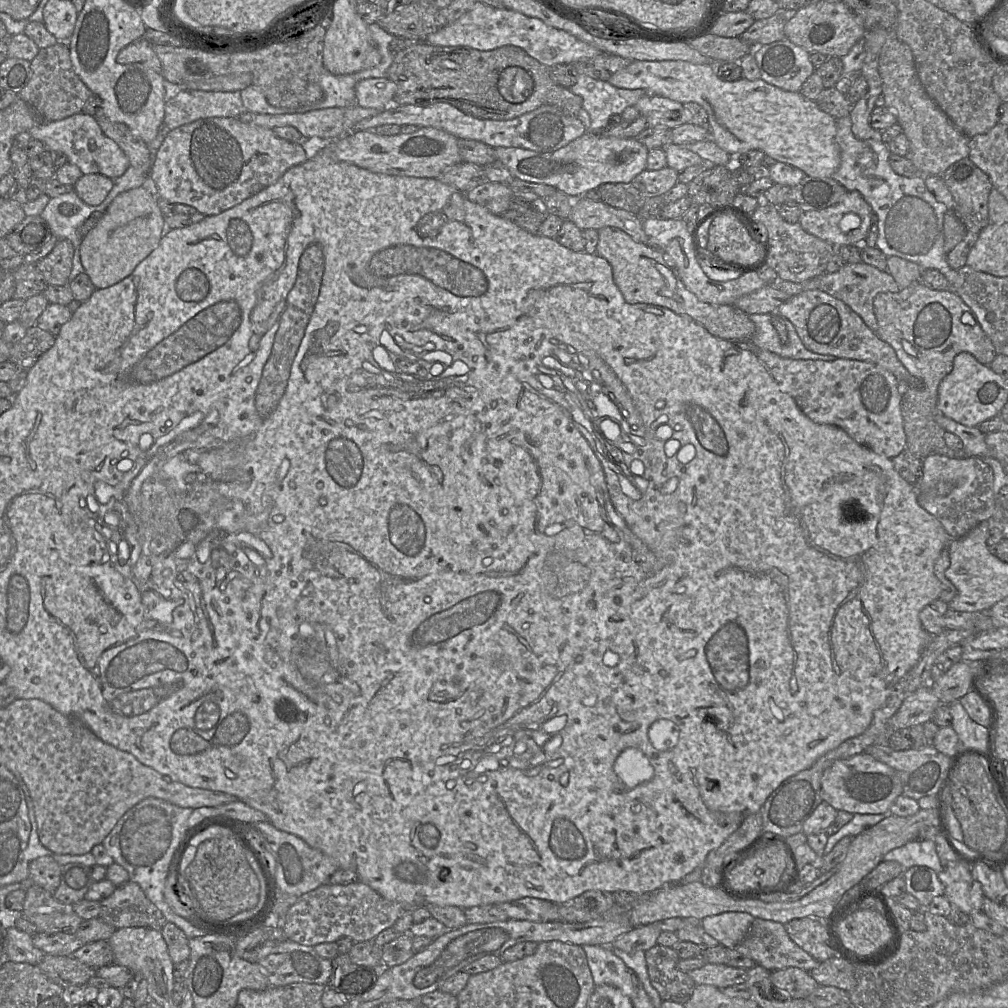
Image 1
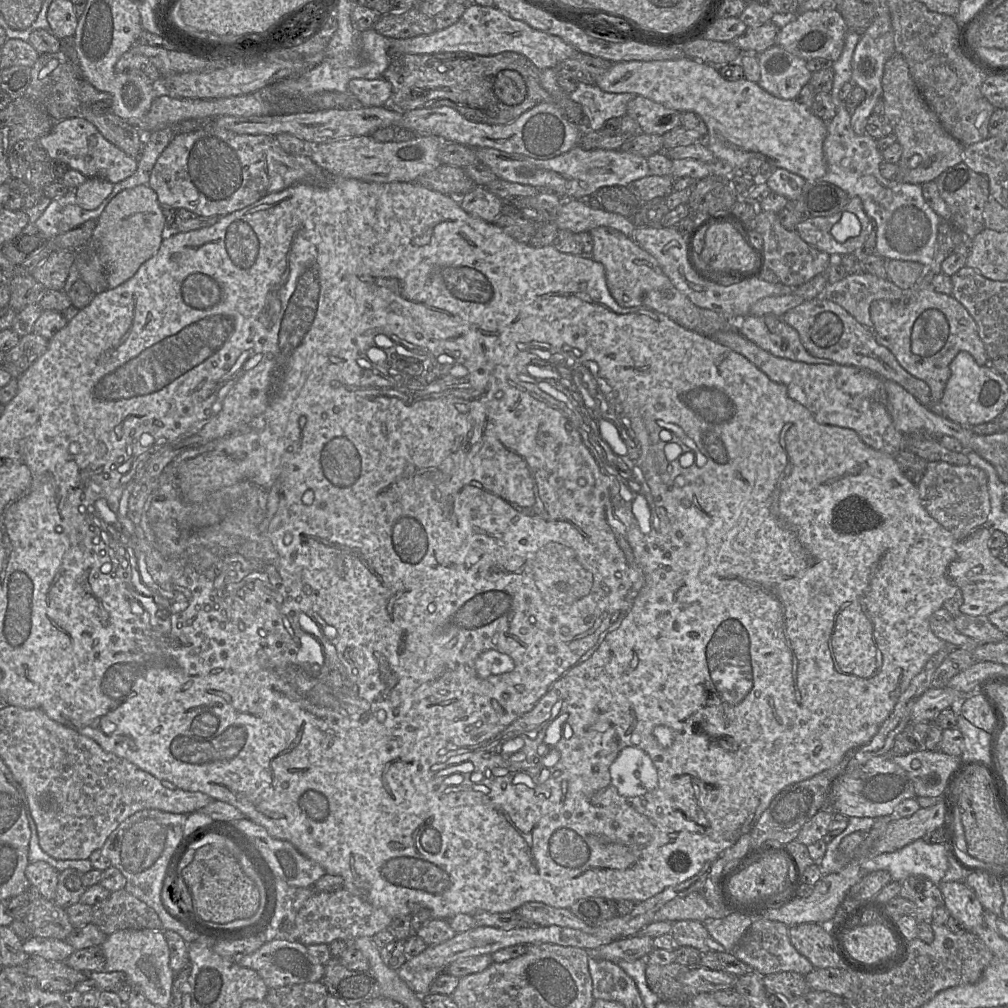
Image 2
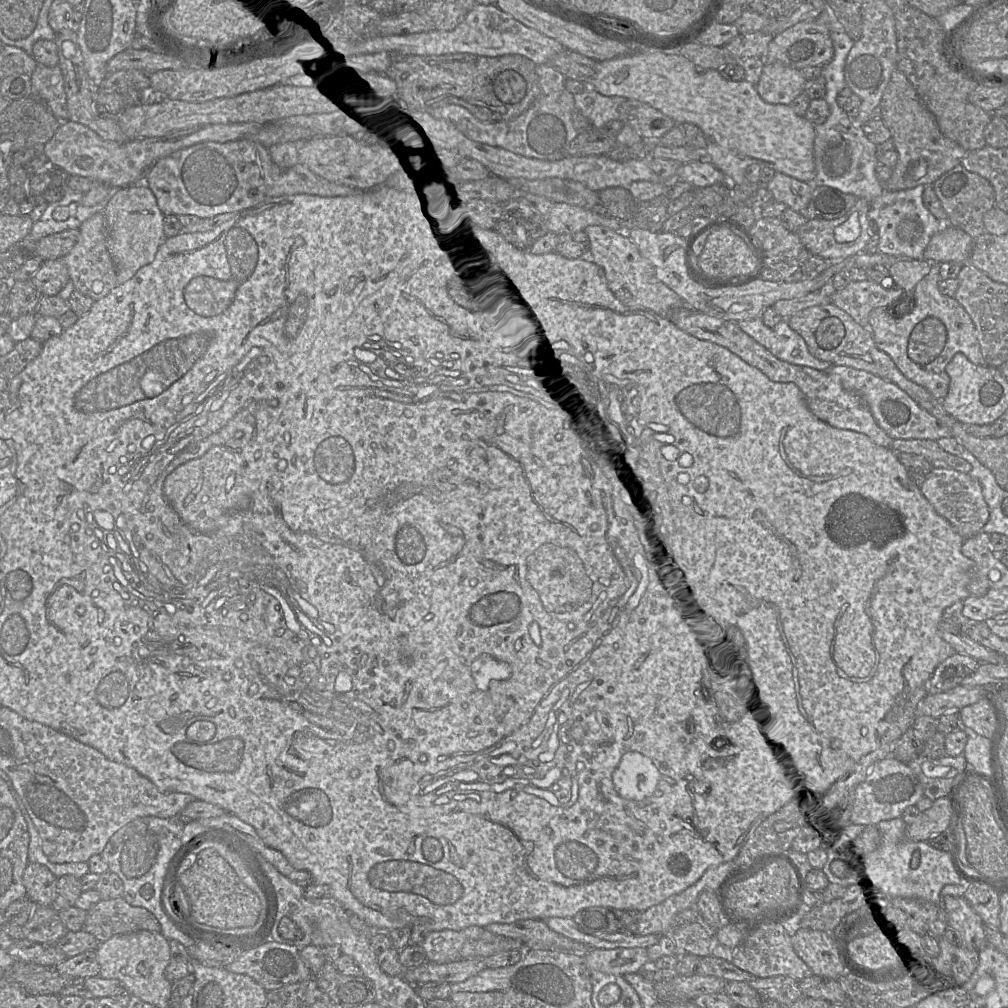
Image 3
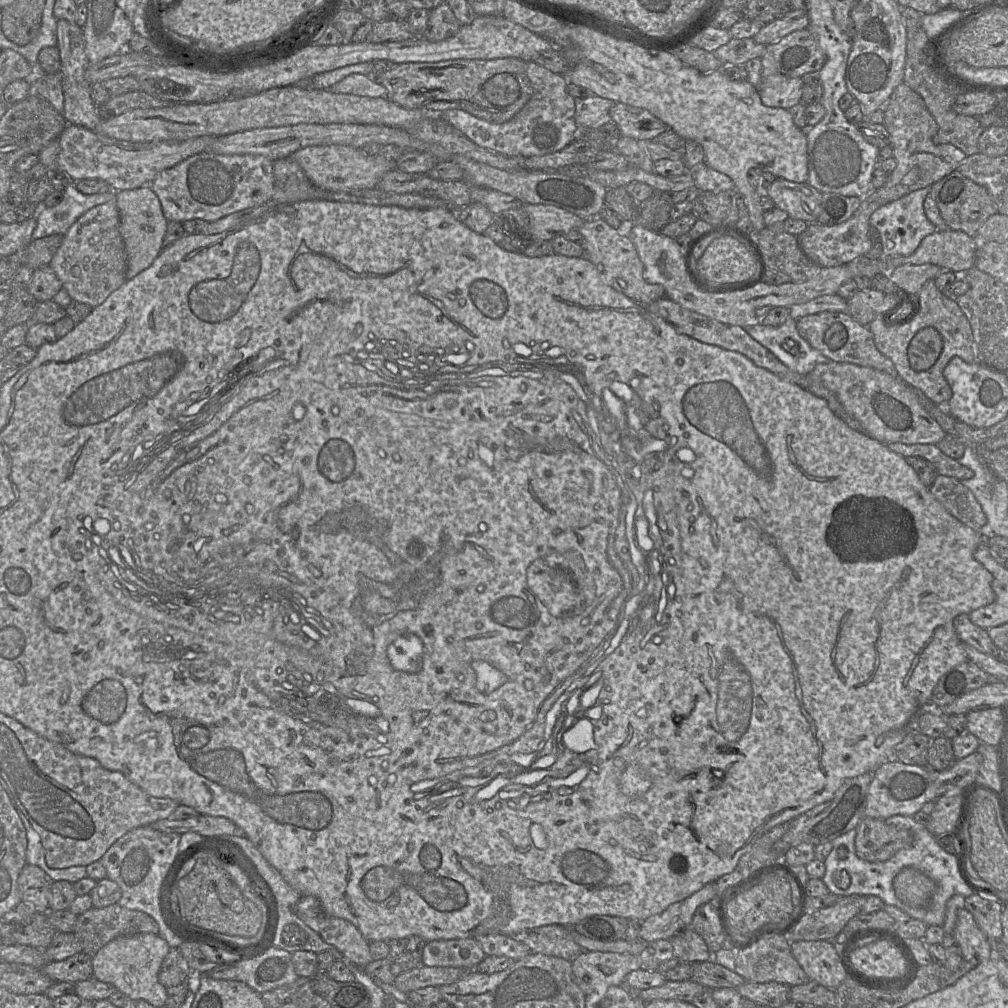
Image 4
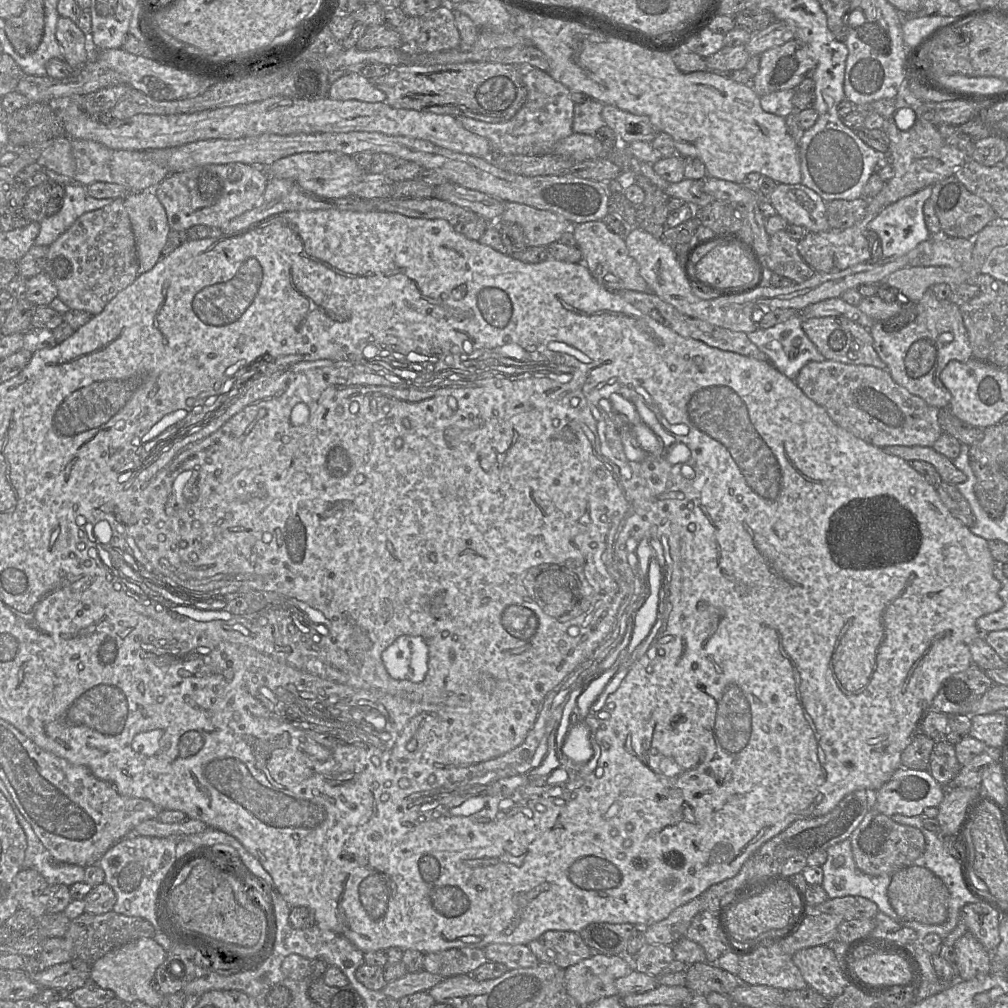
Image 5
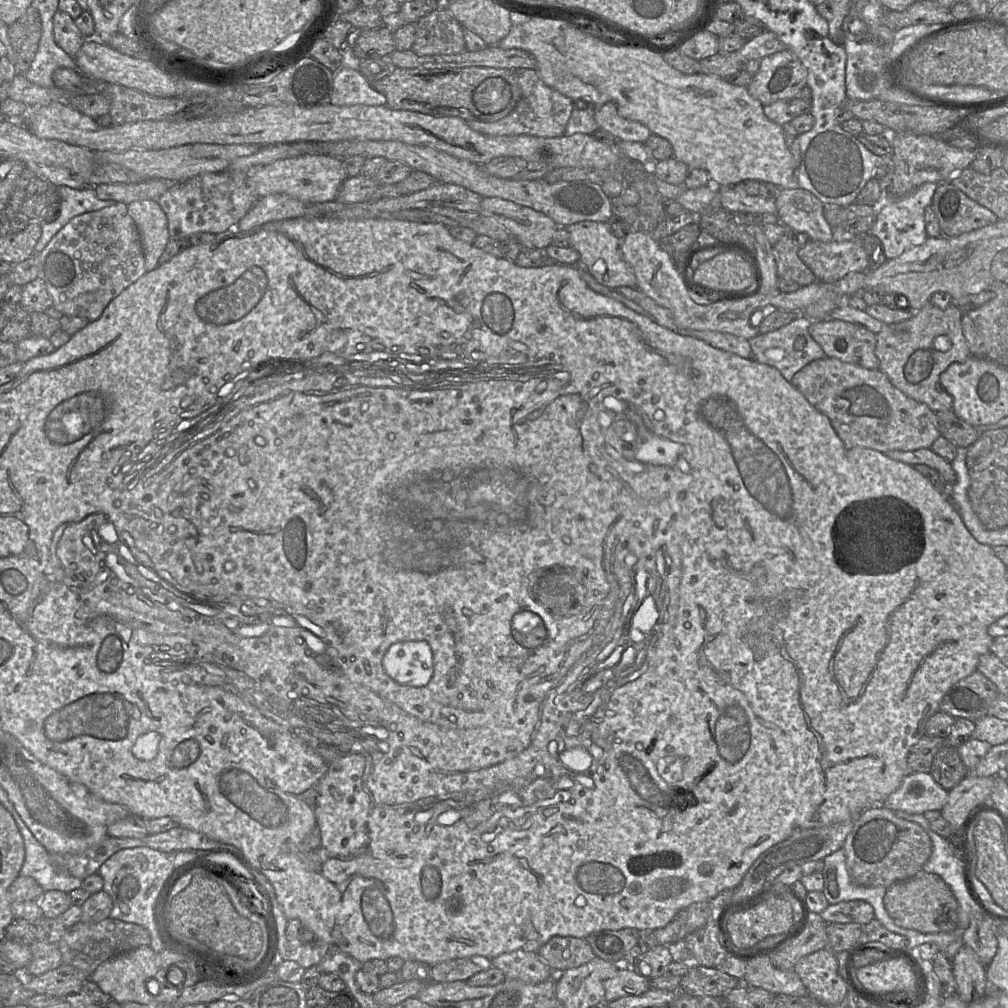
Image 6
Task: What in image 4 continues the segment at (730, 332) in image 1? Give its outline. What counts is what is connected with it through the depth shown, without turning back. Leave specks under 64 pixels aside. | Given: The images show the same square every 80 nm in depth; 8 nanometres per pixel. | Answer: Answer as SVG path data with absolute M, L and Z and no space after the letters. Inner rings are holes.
M600 217L585 220L577 230L583 237L584 257L597 267L607 285L641 305L648 305L655 300L666 297L663 286L650 284L644 279L643 263L628 236L618 232Z

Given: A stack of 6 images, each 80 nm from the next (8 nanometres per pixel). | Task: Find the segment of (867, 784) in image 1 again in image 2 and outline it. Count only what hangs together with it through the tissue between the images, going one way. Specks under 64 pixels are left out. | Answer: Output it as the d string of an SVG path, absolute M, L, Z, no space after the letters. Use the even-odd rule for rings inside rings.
M888 755L874 757L860 768L843 773L834 780L829 791L829 800L834 811L849 818L892 815L901 801L913 797L915 792L907 772Z

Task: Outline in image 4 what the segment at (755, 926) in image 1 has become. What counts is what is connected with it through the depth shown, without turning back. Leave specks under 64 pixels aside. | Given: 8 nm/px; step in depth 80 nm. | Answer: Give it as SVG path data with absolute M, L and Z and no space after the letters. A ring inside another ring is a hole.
M768 934L752 946L736 951L734 971L746 982L778 982L790 987L807 983L809 978L791 951L789 936Z

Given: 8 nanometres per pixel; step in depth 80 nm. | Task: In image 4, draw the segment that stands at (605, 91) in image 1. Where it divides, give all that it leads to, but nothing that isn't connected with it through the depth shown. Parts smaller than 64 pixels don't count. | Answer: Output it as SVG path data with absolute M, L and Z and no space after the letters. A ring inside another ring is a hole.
M590 95L586 98L575 100L575 121L581 130L593 130L609 123L611 120L609 110L614 104L613 101Z

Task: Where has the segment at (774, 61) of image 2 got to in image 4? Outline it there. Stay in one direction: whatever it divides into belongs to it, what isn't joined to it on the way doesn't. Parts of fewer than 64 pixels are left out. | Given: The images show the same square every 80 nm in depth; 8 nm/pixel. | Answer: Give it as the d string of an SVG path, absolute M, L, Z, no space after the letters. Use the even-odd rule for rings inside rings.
M774 74L762 78L758 88L762 103L768 107L791 109L800 103L804 83L801 77Z

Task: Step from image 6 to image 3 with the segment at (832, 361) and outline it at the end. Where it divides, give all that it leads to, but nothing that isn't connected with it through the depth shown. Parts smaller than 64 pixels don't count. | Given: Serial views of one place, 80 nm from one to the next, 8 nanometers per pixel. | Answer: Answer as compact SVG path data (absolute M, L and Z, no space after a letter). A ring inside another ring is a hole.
M832 365L823 370L838 378L848 391L857 394L868 406L877 424L894 439L929 439L938 440L952 437L951 431L929 412L924 410L914 399L894 383L865 370L845 365Z

